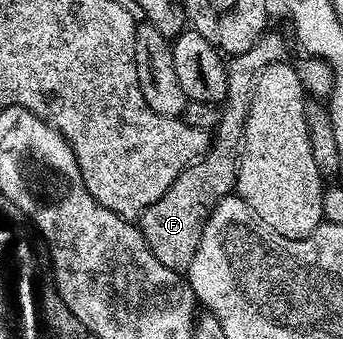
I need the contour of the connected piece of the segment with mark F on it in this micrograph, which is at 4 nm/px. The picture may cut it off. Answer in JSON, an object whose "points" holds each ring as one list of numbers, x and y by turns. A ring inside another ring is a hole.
{"points":[[265,32,246,52,227,59,228,91,220,111,220,123,210,138,210,149,189,169,184,170,170,184,170,188,154,204,145,208,138,219,138,225,148,251,166,268,186,272,194,260,194,252,198,252,198,244,202,240,202,228,216,203,229,197,235,191,236,177,240,161,246,148,246,124,248,110,252,106,252,93,257,76,270,64,285,61,288,55,288,42,280,34]]}

